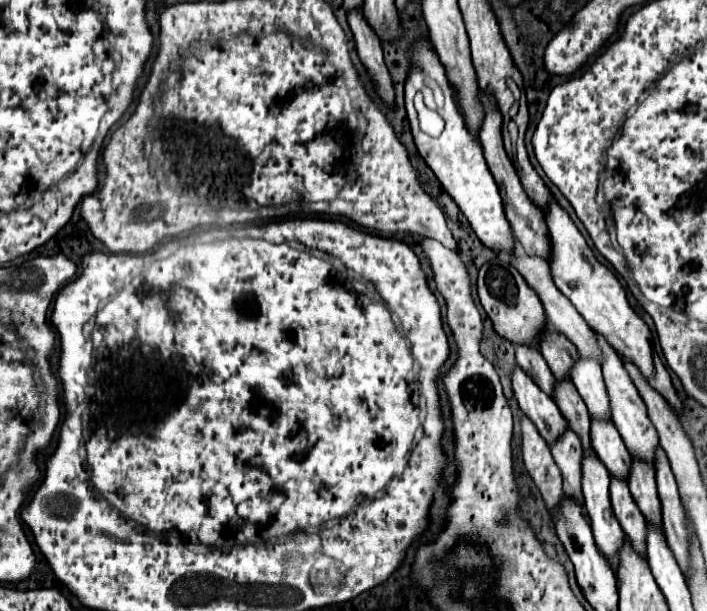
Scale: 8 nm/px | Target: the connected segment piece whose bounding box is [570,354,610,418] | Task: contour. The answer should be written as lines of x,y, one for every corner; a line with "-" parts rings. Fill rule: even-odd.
580,354
572,366
570,378
572,378
574,386
578,388
580,396
584,398
588,412
596,418
610,418
608,394
604,392
604,380
602,380
600,364
592,362
592,358
584,358

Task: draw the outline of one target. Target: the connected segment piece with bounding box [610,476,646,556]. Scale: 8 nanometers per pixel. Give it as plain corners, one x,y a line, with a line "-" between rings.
610,476
610,498
612,498
612,508
614,514
624,530
624,534
632,540
632,546
636,546
636,552
644,556
644,514
636,506
628,484
624,478

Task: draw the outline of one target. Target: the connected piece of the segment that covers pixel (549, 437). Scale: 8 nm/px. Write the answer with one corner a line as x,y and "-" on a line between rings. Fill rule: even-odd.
516,366
512,372
512,388
520,410
534,422
540,436
546,442
556,440
566,428
564,416
560,414
556,402
544,394
520,366

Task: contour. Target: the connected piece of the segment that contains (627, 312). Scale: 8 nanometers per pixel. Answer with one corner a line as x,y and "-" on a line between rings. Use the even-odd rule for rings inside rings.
550,198
548,206
544,208
544,222
548,228
548,240
550,240
548,264
550,264
552,280
556,282
556,288
576,306
576,310
590,324
592,330
600,332
618,354
624,354
630,362
634,362
644,374
644,378
648,380
648,384
654,390
658,390
672,406
682,410
682,402
672,386
670,374
650,344
650,338
652,338
650,328
630,308
626,300
626,292
616,280
616,276
594,258
584,236
580,234
576,224
570,220
568,212
556,202
556,198

